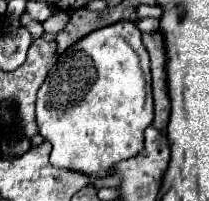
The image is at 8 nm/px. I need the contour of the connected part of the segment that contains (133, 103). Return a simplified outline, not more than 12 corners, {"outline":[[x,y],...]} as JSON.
{"outline":[[119,21],[57,59],[37,95],[53,167],[107,177],[153,123]]}

